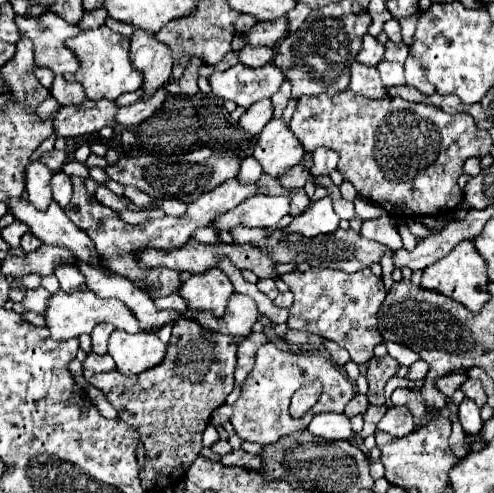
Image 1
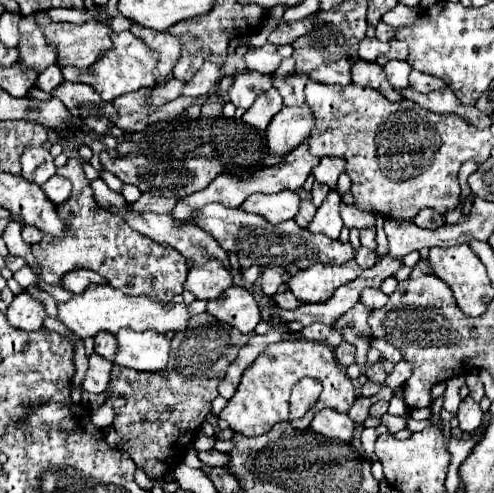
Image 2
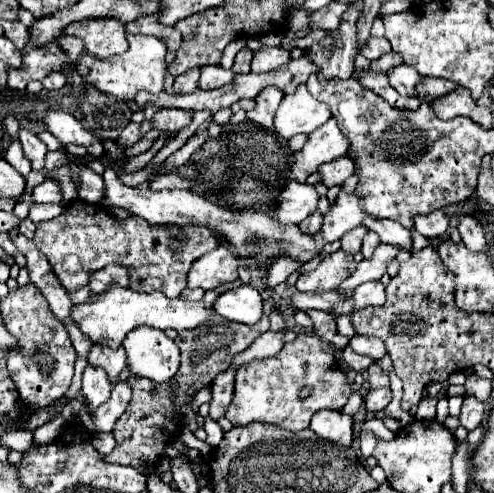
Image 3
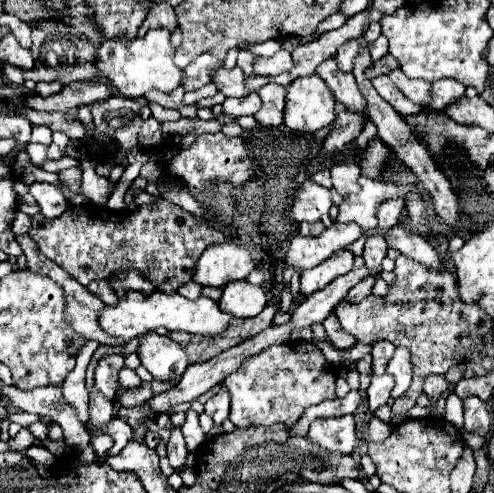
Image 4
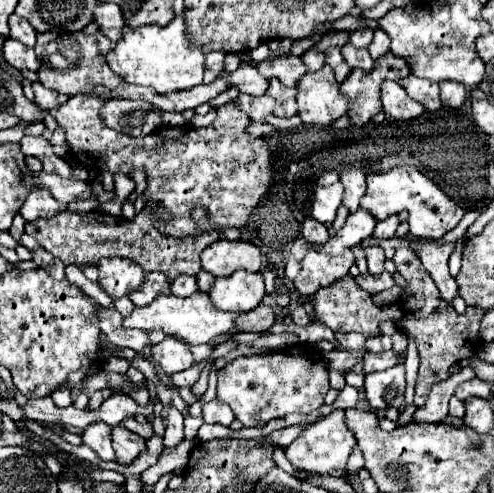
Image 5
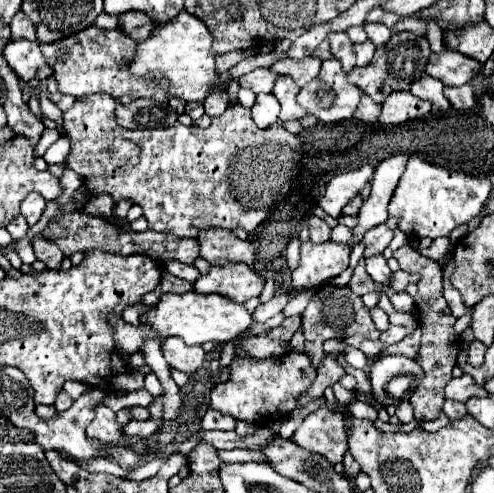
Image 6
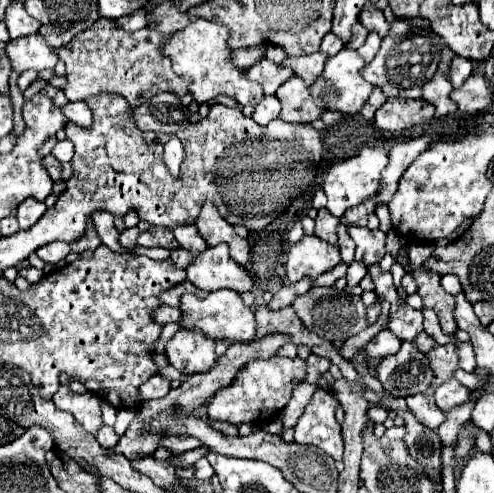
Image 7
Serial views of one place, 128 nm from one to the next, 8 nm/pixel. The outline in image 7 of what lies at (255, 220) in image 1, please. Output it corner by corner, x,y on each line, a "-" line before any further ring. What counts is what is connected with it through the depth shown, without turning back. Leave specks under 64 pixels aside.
364,148
360,154
334,164
324,180
324,192
328,196
326,208
330,210
330,214
342,218
348,208
358,206
364,200
376,198
376,192
380,192
382,184
382,170
386,166
388,166
388,152
384,148

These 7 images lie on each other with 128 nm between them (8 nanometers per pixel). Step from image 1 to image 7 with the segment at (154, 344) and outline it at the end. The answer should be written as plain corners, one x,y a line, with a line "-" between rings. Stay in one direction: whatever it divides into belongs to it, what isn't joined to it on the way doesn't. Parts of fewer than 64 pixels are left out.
190,328
174,334
174,338
166,344
166,356
176,370
188,376
210,372
218,360
214,340
204,336
204,332
192,332

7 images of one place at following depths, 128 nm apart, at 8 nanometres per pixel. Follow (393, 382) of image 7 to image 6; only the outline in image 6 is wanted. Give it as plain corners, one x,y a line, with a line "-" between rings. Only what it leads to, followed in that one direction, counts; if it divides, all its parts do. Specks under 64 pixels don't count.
406,356
376,358
370,368
370,382
372,382
372,394
380,404
382,402
396,404
396,400
386,392
386,384
396,376
412,376
418,382
424,378
424,370
420,368
420,364
416,364
416,360

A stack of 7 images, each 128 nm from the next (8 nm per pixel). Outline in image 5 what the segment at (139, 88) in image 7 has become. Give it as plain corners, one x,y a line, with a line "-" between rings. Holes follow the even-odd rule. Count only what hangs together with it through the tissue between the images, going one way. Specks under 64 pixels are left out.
74,32
74,34
38,34
38,42
34,46
38,58
42,60
42,66
38,70
38,78
40,82
50,88
56,90
60,94
66,96
76,96
76,94
92,94
98,86
102,86
104,90
116,90
120,84
124,84
124,80
120,80
120,76
116,76
116,72
112,72
108,68
106,62
106,54
116,48
116,42
112,42
110,38
106,38
102,32
96,34
84,34
84,32
-
52,54
62,54
66,58
66,62
74,62
64,70
58,68
50,68
50,56

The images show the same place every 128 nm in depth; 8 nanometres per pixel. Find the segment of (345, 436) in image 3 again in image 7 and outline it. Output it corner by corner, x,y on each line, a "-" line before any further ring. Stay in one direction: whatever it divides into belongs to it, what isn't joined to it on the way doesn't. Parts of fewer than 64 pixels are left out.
318,388
294,428
296,432
294,440
298,444
318,446
334,460
342,460
344,444
342,444
340,424
334,418
336,408
338,408
338,400
334,392

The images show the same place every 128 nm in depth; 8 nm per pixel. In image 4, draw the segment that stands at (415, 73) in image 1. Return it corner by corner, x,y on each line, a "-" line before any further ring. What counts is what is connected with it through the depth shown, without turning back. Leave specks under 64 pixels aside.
442,78
442,80
432,82
432,104
430,104
430,108
436,108
436,110
448,108
456,100
460,100
460,96
464,96
464,90
466,88
460,82
450,80
450,78

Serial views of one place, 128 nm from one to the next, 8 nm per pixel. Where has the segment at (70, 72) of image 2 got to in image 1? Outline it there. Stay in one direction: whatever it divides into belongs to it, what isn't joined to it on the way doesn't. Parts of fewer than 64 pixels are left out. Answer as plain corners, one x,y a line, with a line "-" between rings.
100,26
96,30
84,30
78,36
70,38
66,46
72,48
72,52
78,56
80,70
76,74
66,74
64,78
68,82
80,82
90,100
102,100
102,98
114,100
126,92
136,92
144,82
144,76
140,76
140,72
132,68
132,62
128,56
130,40
124,38
122,34
112,32
106,26

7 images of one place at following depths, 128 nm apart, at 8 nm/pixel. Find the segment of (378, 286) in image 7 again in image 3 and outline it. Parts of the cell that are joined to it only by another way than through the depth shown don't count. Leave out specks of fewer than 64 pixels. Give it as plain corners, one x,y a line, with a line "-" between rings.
368,232
364,242
362,242
362,254
364,254
364,258
372,258
372,252
376,250
378,244
380,244
380,238
374,232

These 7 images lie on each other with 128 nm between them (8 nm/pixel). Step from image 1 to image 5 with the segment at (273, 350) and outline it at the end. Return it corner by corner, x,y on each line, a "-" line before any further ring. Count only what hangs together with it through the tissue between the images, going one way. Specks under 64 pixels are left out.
298,344
292,346
292,350
278,350
262,356
244,356
232,360
218,374
216,398
226,402
244,426
266,426
272,418
282,418
290,412
310,414
324,404
328,388
330,384
324,358
320,362
316,354
312,356
310,350

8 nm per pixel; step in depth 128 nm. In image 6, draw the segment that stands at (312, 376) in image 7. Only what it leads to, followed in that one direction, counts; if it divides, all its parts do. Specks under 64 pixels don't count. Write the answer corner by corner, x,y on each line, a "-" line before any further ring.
324,284
310,298
306,310
302,312
302,330
304,330
304,336
306,336
306,354
312,360
312,366
314,368
318,368
322,364
322,358
324,358
322,344
328,338
340,338
340,332
342,332
342,338
362,334
362,336
366,336
370,340
376,340
380,336
378,328
374,326
374,322
370,318
368,308
360,300
360,296
356,296
348,286
336,288
332,284

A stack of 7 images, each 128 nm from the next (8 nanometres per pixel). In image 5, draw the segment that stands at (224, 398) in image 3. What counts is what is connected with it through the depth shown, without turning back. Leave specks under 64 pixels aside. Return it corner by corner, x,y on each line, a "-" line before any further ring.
212,400
208,404
204,404
202,408
202,416
206,424
222,424
222,426
230,426
234,420
234,414
230,410
228,404
222,404
220,400

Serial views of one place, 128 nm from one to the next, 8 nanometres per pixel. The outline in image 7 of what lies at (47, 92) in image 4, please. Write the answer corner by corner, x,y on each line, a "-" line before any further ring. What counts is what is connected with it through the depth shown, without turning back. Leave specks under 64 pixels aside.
68,102
64,108
62,108
64,116
74,122
76,126
82,126
82,128
88,128
88,124
92,124
92,112
90,108
86,106
86,102

